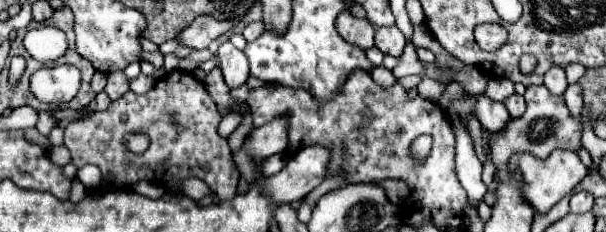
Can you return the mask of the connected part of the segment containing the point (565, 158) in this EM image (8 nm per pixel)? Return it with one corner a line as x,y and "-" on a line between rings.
555,149
545,161
539,163
539,159
535,159
529,153
517,155
511,159
511,169
521,169
523,173
523,195
525,199
535,207
537,213
547,213
557,201
561,201
565,195
569,195
587,175
587,167
583,165
583,161
579,159
579,155
575,151
569,149

